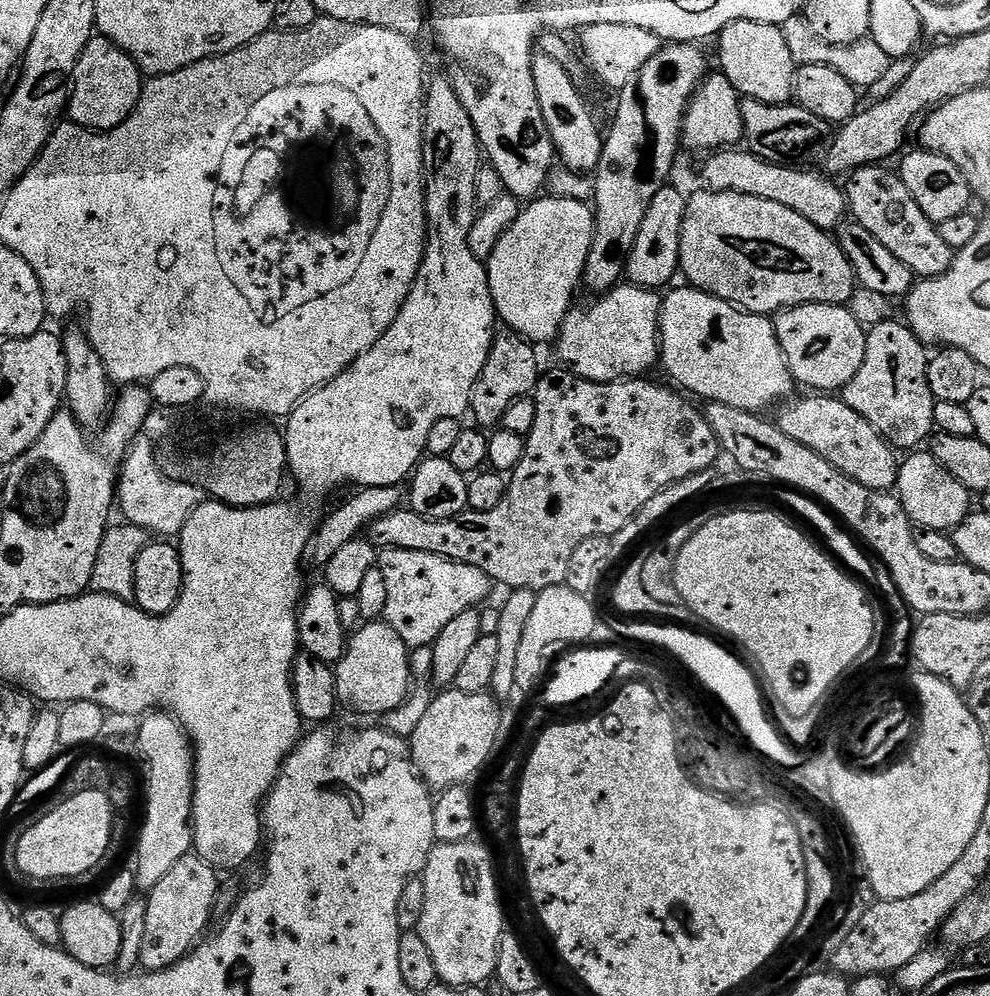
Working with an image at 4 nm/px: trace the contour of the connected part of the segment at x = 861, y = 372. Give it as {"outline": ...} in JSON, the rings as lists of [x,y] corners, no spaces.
{"outline":[[[895,318],[883,320],[867,329],[862,366],[842,389],[844,404],[866,418],[893,449],[919,449],[923,445],[920,443],[933,435],[936,399],[928,381],[929,359],[929,349],[912,333],[907,323],[900,321],[899,324]]]}

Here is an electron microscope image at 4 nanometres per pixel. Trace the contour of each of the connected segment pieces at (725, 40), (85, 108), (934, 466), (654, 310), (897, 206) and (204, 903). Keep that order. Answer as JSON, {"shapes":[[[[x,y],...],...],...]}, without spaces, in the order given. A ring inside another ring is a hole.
{"shapes":[[[[730,22],[720,31],[720,68],[719,71],[726,78],[730,78],[730,86],[738,90],[741,97],[757,100],[763,104],[787,104],[793,99],[794,78],[797,64],[791,57],[790,49],[783,37],[783,30],[778,24],[763,24],[762,22]]],[[[94,38],[76,65],[74,91],[66,109],[67,115],[71,123],[80,124],[83,128],[108,132],[126,122],[126,118],[135,110],[141,87],[139,66],[116,44],[103,38]]],[[[916,450],[905,455],[896,473],[895,495],[900,497],[908,519],[913,525],[934,532],[954,530],[970,515],[970,493],[954,474],[950,474],[932,457],[931,451]]],[[[617,286],[605,292],[589,308],[573,307],[558,335],[556,352],[567,371],[578,378],[614,384],[640,378],[660,360],[660,306],[662,296],[651,288]]],[[[869,166],[851,173],[848,188],[846,184],[846,208],[851,219],[870,230],[870,234],[874,234],[894,258],[906,262],[913,277],[931,278],[946,274],[954,259],[954,249],[942,242],[942,234],[938,234],[936,225],[922,214],[917,204],[912,203],[910,190],[906,190],[899,175],[884,168],[887,167]]],[[[188,858],[170,870],[170,874],[166,874],[166,878],[162,878],[162,882],[152,889],[146,901],[148,921],[140,955],[140,964],[147,971],[160,972],[164,968],[173,968],[197,947],[212,920],[212,911],[218,908],[222,885],[216,881],[216,876],[217,869],[212,865],[205,864],[199,858]]]]}

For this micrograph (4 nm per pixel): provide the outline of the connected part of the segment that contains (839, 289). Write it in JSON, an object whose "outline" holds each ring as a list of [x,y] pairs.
{"outline":[[[706,188],[689,195],[683,218],[682,241],[679,242],[681,273],[691,287],[722,298],[741,311],[757,314],[779,314],[786,308],[803,304],[847,305],[858,291],[856,275],[842,254],[839,243],[825,229],[814,226],[802,214],[794,214],[790,206],[766,202],[737,192],[713,192]]]}

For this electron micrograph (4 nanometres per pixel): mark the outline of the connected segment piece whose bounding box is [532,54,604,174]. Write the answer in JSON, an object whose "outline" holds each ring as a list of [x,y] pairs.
{"outline":[[[537,55],[532,61],[532,73],[538,106],[542,110],[546,130],[550,130],[552,135],[559,163],[564,163],[572,172],[595,173],[604,149],[604,136],[596,129],[596,120],[584,102],[582,90],[570,80],[566,70],[562,70],[562,66],[554,62],[553,58]]]}

